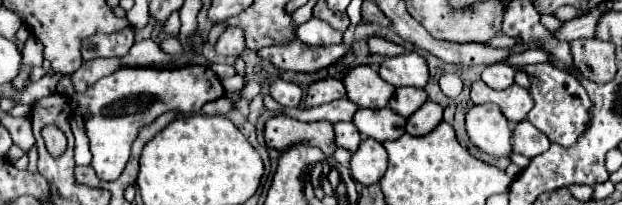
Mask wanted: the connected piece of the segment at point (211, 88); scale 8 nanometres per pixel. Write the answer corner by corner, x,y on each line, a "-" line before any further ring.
192,65
184,69
148,69
148,67
122,67
116,73
96,81
86,93
74,97
76,113
84,115
88,139
92,141
92,167
104,181
114,181
122,175
130,147
144,125
168,111
200,113
202,105
216,101
224,95
224,87
212,69

